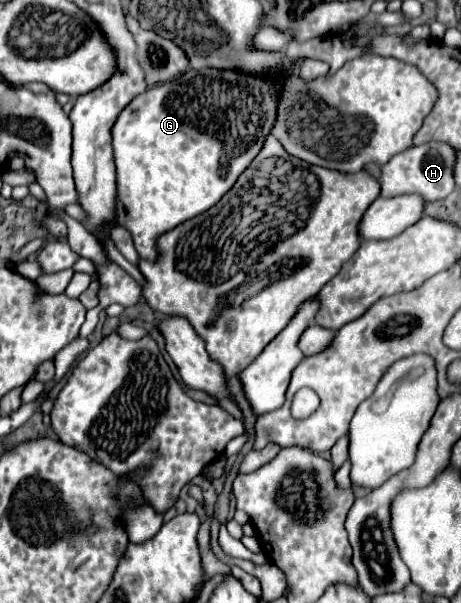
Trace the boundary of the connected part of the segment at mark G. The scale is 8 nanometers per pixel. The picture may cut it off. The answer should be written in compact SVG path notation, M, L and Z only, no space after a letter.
M188 69L174 81L146 89L122 109L112 127L118 185L112 223L124 225L130 231L140 259L156 261L160 235L208 211L234 187L238 177L250 167L264 147L264 139L268 135L266 121L276 119L274 109L278 107L280 93L284 91L282 81L286 77L288 69L272 69L266 77L256 73L246 75L238 69Z

